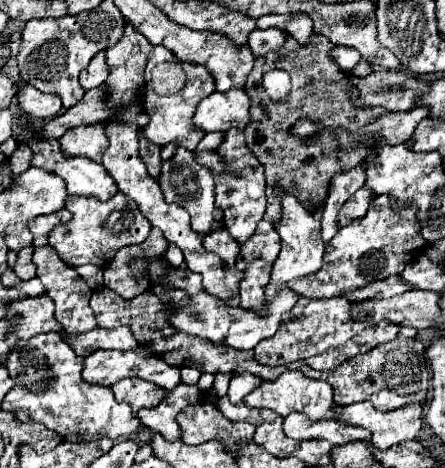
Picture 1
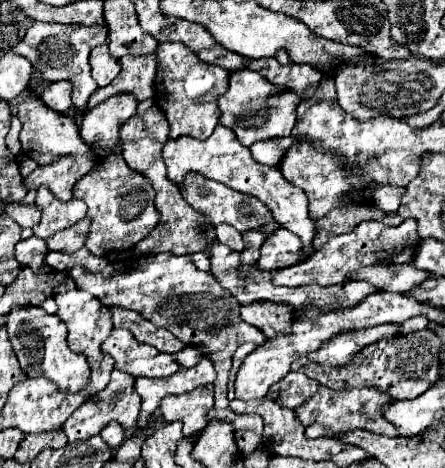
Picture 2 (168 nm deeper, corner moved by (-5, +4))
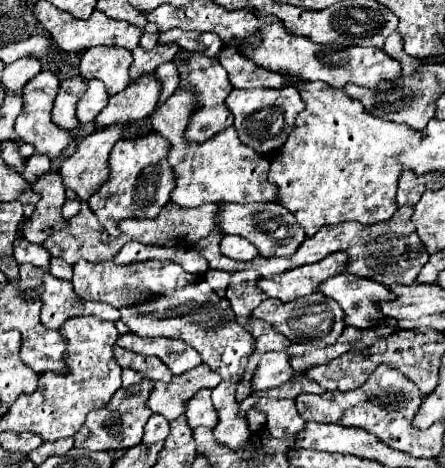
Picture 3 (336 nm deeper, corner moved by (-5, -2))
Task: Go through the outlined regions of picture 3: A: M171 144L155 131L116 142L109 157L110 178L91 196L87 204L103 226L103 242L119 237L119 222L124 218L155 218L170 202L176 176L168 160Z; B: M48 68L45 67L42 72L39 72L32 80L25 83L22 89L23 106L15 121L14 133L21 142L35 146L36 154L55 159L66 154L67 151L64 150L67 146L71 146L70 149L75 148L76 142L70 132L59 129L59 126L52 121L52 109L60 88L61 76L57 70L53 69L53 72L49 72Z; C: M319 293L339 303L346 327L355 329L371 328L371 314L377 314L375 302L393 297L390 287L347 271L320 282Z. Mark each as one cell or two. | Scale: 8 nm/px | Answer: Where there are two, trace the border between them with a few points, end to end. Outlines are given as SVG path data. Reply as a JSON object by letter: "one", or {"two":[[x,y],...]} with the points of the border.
{"A":"one","B":"one","C":"one"}

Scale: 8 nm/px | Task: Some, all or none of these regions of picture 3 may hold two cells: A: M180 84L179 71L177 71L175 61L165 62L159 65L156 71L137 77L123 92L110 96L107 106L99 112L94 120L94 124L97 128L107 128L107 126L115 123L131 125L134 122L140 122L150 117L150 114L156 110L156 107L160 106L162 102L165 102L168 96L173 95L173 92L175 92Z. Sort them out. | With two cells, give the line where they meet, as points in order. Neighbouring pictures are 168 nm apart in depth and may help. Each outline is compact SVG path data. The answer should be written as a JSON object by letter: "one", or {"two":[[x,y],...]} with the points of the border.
{"A":{"two":[[156,71],[156,78],[161,87],[157,102],[159,105]]}}

